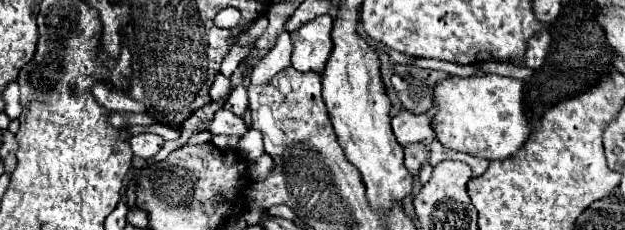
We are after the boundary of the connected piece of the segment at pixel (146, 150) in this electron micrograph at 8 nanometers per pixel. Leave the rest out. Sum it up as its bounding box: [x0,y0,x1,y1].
[131,133,163,159]

